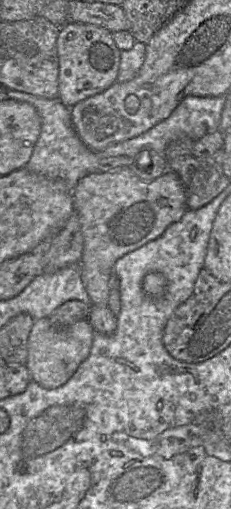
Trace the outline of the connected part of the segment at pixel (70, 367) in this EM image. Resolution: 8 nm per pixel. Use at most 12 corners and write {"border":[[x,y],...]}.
{"border":[[86,319],[36,320],[26,362],[45,389],[64,385],[89,356]]}

